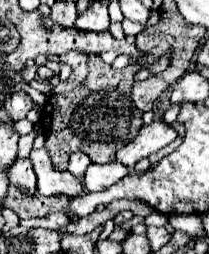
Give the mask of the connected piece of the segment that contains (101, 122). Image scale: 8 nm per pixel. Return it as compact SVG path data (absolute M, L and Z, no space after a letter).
M100 56L88 58L88 76L74 90L64 94L52 94L40 114L40 128L46 134L46 152L54 168L66 170L68 156L74 152L86 152L92 162L106 164L114 160L116 150L126 146L144 126L142 112L134 106L130 88L140 64L128 64L122 70L114 70L102 62Z

